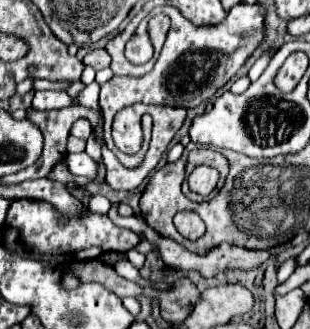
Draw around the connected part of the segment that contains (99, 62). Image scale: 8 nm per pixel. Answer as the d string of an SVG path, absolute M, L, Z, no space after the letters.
M94 50L94 52L86 54L84 64L90 64L90 66L94 66L96 70L100 70L100 68L106 68L106 66L110 64L110 56L108 56L106 50Z

